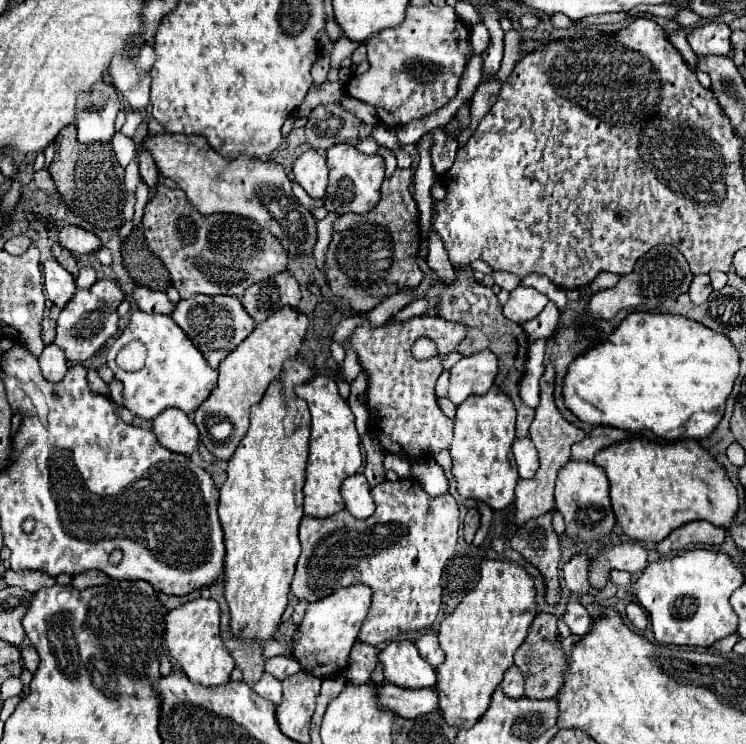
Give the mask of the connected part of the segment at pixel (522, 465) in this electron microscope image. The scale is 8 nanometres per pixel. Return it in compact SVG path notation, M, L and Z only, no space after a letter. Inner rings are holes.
M530 438L514 440L512 450L514 450L514 458L516 458L516 464L518 464L520 478L524 478L524 480L534 478L540 460L538 460L538 452L536 452L532 440Z

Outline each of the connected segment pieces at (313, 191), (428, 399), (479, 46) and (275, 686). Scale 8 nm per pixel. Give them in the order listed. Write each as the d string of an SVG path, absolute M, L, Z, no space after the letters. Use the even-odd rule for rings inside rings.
M308 150L296 158L292 166L292 178L298 182L312 198L324 198L328 184L326 158L316 150Z
M414 316L410 320L404 322L384 322L382 326L372 326L368 318L364 318L364 322L350 334L348 338L348 346L356 352L358 362L366 374L368 386L366 386L366 408L370 414L370 434L378 440L380 448L386 454L394 454L394 456L404 456L408 460L420 460L420 458L434 458L440 450L448 450L450 442L452 442L452 418L448 418L438 404L434 386L438 376L442 374L442 360L446 354L458 350L460 342L466 338L466 326L458 324L458 322L448 322L440 316ZM418 336L430 338L436 342L438 346L438 356L430 358L430 360L416 360L410 352L412 344L418 340Z
M478 22L476 26L470 28L470 42L472 42L472 48L476 54L484 52L488 48L488 42L490 42L490 34L486 30L486 26L482 22Z
M262 674L262 678L256 682L254 692L266 700L270 700L274 706L278 706L282 702L282 682L276 680L270 674Z

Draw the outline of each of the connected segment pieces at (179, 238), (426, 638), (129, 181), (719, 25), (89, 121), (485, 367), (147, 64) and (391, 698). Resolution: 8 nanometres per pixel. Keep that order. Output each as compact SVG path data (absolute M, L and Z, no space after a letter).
M160 184L156 188L156 194L150 198L150 202L144 208L142 228L144 228L144 240L148 242L148 248L156 254L156 258L160 258L164 262L166 270L172 276L172 284L180 292L182 298L192 298L196 294L242 296L250 284L272 278L274 274L284 272L288 266L286 250L270 232L256 226L256 222L246 220L246 218L238 218L234 214L202 216L186 200L186 194L180 188L170 190L164 184Z
M422 634L418 640L416 640L416 646L418 646L418 652L420 656L436 670L440 666L440 662L444 662L444 652L438 644L438 638L436 634Z
M134 158L134 160L126 166L126 174L124 174L126 190L128 190L128 192L134 192L138 180L140 180L140 172L138 172L138 162L136 162L136 158Z
M706 22L688 32L688 42L698 56L706 54L728 54L730 46L730 28L724 22Z
M96 84L90 94L82 94L76 106L76 126L80 142L110 142L116 134L114 122L120 100L112 84Z
M482 350L472 356L464 356L450 368L448 398L454 404L464 402L470 394L486 394L498 374L498 360L492 352Z
M150 44L136 50L132 58L116 56L112 60L112 82L122 98L136 110L146 110L150 102L150 68L154 64L154 50Z
M384 682L380 686L380 702L384 708L396 712L402 718L418 718L428 712L440 710L436 686L420 690L404 690L402 686L392 686Z

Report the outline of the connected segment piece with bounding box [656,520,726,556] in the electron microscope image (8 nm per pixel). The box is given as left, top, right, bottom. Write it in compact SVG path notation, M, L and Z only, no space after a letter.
M688 522L668 534L660 544L656 544L656 550L662 556L668 556L670 552L682 550L690 544L722 544L726 536L724 526L714 526L708 522Z

